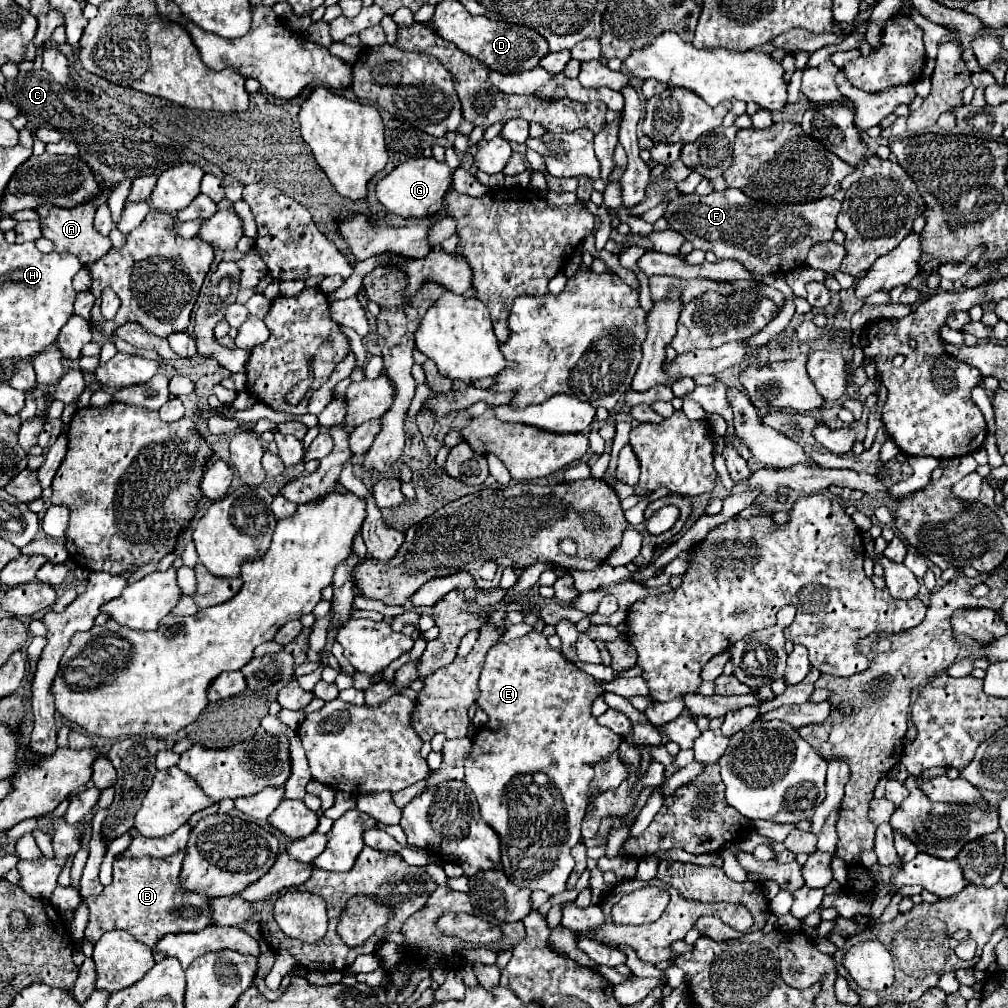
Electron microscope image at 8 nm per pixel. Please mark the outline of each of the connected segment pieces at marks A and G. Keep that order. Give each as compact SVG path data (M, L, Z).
M87 201L79 207L73 207L73 209L59 209L59 207L51 207L51 205L43 205L43 207L37 207L35 209L39 213L39 223L41 223L41 231L43 231L43 237L53 241L55 243L55 251L65 251L65 253L71 253L75 255L83 265L87 263L93 263L97 259L101 259L113 245L111 245L111 239L101 235L95 227L93 227L93 217L95 217L95 203L93 201Z
M417 157L407 163L397 165L385 179L377 183L379 201L395 215L401 217L429 217L443 207L443 195L453 183L451 169L447 163L441 163L433 157Z

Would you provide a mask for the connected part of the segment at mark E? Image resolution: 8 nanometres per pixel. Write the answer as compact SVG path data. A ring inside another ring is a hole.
M531 631L521 639L497 643L487 653L477 707L489 715L489 721L473 737L463 781L477 795L485 823L499 833L501 863L517 887L541 889L549 895L565 891L567 877L575 867L571 847L581 841L581 821L587 811L587 789L593 777L589 763L611 755L621 743L621 735L601 727L591 715L593 701L603 693L599 681L571 665L561 651L551 649L543 633Z

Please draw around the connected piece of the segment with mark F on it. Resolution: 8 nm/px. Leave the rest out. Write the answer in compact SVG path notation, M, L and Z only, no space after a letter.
M725 189L725 191L715 191L711 195L681 195L675 201L669 203L665 219L671 223L671 229L681 233L687 241L693 243L695 249L701 251L713 251L719 259L737 259L741 261L747 269L753 273L789 273L801 265L805 265L807 253L813 245L829 241L833 233L837 231L837 213L841 209L841 203L835 197L825 197L813 203L803 203L803 205L769 205L755 201L747 197L739 189Z

